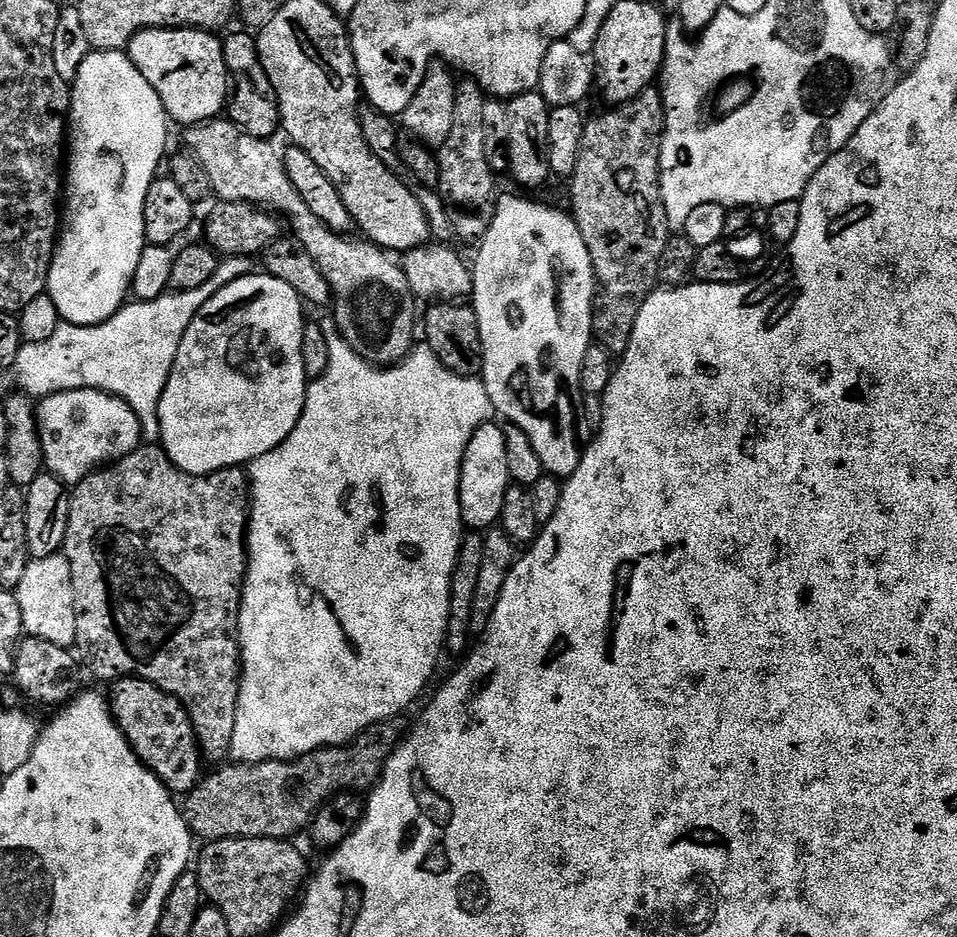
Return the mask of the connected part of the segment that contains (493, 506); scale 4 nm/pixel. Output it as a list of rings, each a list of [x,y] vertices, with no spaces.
[[[496,422],[484,424],[470,438],[460,471],[460,513],[465,525],[472,530],[488,530],[499,521],[502,502],[510,487],[506,466],[506,438],[504,429]]]

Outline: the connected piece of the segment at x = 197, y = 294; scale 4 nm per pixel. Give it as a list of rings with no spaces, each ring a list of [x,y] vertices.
[[[248,256],[227,257],[221,261],[213,277],[198,290],[167,292],[158,299],[125,303],[108,321],[98,325],[61,322],[46,342],[24,343],[18,350],[15,387],[33,398],[83,388],[115,393],[123,396],[136,411],[145,433],[159,433],[157,397],[140,396],[140,392],[159,394],[164,391],[178,346],[198,310],[230,282],[251,275],[255,271],[254,264],[255,261]]]

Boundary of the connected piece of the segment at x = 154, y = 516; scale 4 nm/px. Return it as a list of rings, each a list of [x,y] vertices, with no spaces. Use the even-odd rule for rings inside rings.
[[[145,443],[145,444],[144,444],[144,445],[143,445],[143,446],[141,446],[141,447],[138,447],[138,448],[136,448],[136,449],[135,449],[135,450],[133,450],[133,452],[132,452],[132,453],[130,453],[130,455],[129,455],[129,456],[124,456],[124,457],[122,457],[122,459],[120,459],[120,460],[117,460],[117,461],[115,461],[115,462],[113,462],[113,463],[111,463],[111,464],[109,464],[109,465],[107,465],[107,466],[101,466],[101,467],[99,467],[99,468],[97,468],[97,469],[96,469],[96,471],[94,471],[94,472],[91,472],[91,474],[90,474],[90,475],[89,475],[89,476],[88,476],[88,477],[86,477],[86,479],[84,479],[84,480],[83,480],[83,481],[82,481],[82,482],[78,482],[78,483],[77,483],[77,484],[76,484],[76,485],[75,485],[75,486],[74,486],[74,487],[73,487],[73,488],[72,488],[72,489],[71,489],[71,492],[70,492],[70,495],[69,495],[69,497],[68,497],[68,501],[69,501],[69,502],[70,502],[70,518],[69,518],[69,519],[68,519],[68,525],[67,525],[67,526],[66,526],[66,538],[65,538],[65,539],[64,539],[64,547],[63,547],[63,549],[62,549],[62,555],[64,555],[64,557],[65,557],[65,558],[67,558],[67,559],[68,559],[68,561],[69,561],[69,562],[70,562],[70,574],[71,574],[71,575],[72,575],[72,585],[73,585],[73,586],[74,586],[74,602],[75,602],[75,603],[76,603],[76,642],[75,642],[75,647],[76,647],[76,648],[77,648],[77,649],[79,649],[79,648],[80,648],[80,652],[81,652],[81,653],[80,653],[80,652],[79,652],[79,655],[80,655],[80,656],[81,656],[81,657],[83,657],[83,659],[84,659],[84,660],[85,660],[85,661],[86,661],[86,664],[87,664],[87,660],[86,660],[86,659],[88,659],[88,664],[89,664],[89,666],[90,666],[90,667],[92,667],[92,668],[93,668],[93,670],[94,670],[94,671],[96,671],[96,672],[97,672],[97,674],[98,674],[98,675],[100,675],[100,676],[101,676],[101,678],[102,678],[102,679],[104,679],[104,680],[108,680],[108,681],[107,681],[107,682],[115,682],[115,681],[117,681],[117,680],[121,680],[121,678],[122,678],[122,677],[123,677],[123,676],[136,676],[136,677],[138,677],[138,679],[139,679],[139,680],[148,680],[148,681],[150,681],[150,683],[151,683],[151,684],[153,684],[153,685],[154,685],[154,686],[158,686],[158,687],[159,687],[159,688],[161,688],[161,689],[162,689],[162,690],[163,690],[163,691],[164,691],[164,692],[169,692],[169,694],[170,694],[170,695],[171,695],[171,696],[176,696],[176,697],[177,697],[177,698],[178,698],[178,699],[180,699],[180,700],[183,700],[183,701],[184,701],[184,707],[185,707],[185,708],[187,708],[187,710],[188,710],[188,713],[189,713],[189,714],[190,714],[190,718],[191,718],[191,719],[192,719],[192,725],[193,725],[193,726],[194,726],[194,727],[195,727],[195,728],[196,728],[196,738],[197,738],[197,740],[199,740],[199,741],[200,741],[200,750],[201,750],[201,753],[202,753],[202,756],[203,756],[203,759],[204,759],[204,760],[205,760],[205,761],[208,761],[208,760],[220,760],[220,761],[216,761],[216,762],[224,762],[224,761],[227,761],[227,760],[228,760],[228,759],[229,759],[229,757],[231,757],[231,755],[232,755],[232,743],[233,743],[233,742],[234,742],[234,718],[235,718],[235,717],[236,717],[236,711],[237,711],[237,710],[238,710],[238,694],[239,694],[239,693],[240,693],[240,677],[241,677],[241,675],[242,675],[242,661],[241,661],[241,658],[240,658],[240,599],[242,599],[242,597],[244,597],[244,578],[245,578],[245,576],[247,576],[247,575],[248,575],[248,546],[247,546],[247,543],[246,543],[246,537],[247,537],[247,535],[248,535],[248,521],[249,521],[249,519],[250,519],[250,476],[249,476],[249,473],[248,473],[248,472],[247,472],[247,471],[245,471],[245,469],[244,469],[244,468],[243,468],[243,467],[239,467],[239,468],[223,468],[223,469],[222,469],[222,470],[218,470],[218,471],[217,471],[217,472],[212,472],[212,473],[210,473],[210,474],[209,474],[209,475],[208,475],[208,476],[195,476],[195,475],[194,475],[194,474],[190,474],[190,473],[189,473],[189,472],[187,472],[187,471],[186,471],[186,470],[182,470],[182,469],[181,469],[181,468],[179,468],[179,466],[177,466],[177,464],[176,464],[176,463],[174,463],[174,461],[173,461],[173,460],[171,460],[171,458],[170,458],[170,457],[169,457],[169,456],[168,456],[168,455],[166,455],[166,454],[165,454],[165,453],[164,453],[164,450],[163,450],[163,447],[160,447],[160,446],[157,446],[157,445],[156,445],[156,444],[155,444],[155,443],[153,443],[153,444],[154,444],[154,445],[152,445],[152,444],[148,444],[148,445],[147,445],[147,444],[148,444],[148,443]]]

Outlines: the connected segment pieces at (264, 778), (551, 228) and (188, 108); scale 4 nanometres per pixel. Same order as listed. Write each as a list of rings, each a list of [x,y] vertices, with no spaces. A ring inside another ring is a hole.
[[[377,726],[360,733],[350,744],[341,744],[338,748],[319,748],[297,760],[267,760],[261,764],[225,763],[213,776],[205,775],[195,790],[187,793],[182,800],[184,820],[192,830],[193,837],[201,841],[225,840],[226,838],[270,838],[271,840],[288,840],[295,832],[309,827],[312,817],[339,792],[353,791],[357,794],[367,793],[376,787],[380,775],[384,772],[386,762],[392,751],[404,739],[405,729],[396,726]]]
[[[524,196],[499,197],[496,213],[486,230],[486,234],[478,242],[480,248],[476,252],[476,261],[471,261],[472,269],[472,294],[471,303],[476,310],[478,318],[478,330],[482,338],[482,350],[484,351],[484,371],[482,379],[486,390],[492,399],[493,409],[505,417],[507,423],[518,426],[530,438],[530,446],[538,453],[538,459],[542,462],[545,473],[550,476],[567,478],[578,470],[578,462],[582,462],[585,445],[580,444],[580,428],[582,432],[582,369],[586,350],[594,342],[592,335],[592,309],[598,295],[596,275],[592,269],[590,250],[586,250],[586,242],[578,230],[576,221],[572,219],[567,211],[560,208],[551,208],[548,204],[539,204],[536,200],[527,200]]]
[[[143,28],[128,44],[126,55],[154,86],[173,121],[183,126],[199,126],[215,120],[225,111],[230,99],[228,67],[219,35],[199,28]]]

